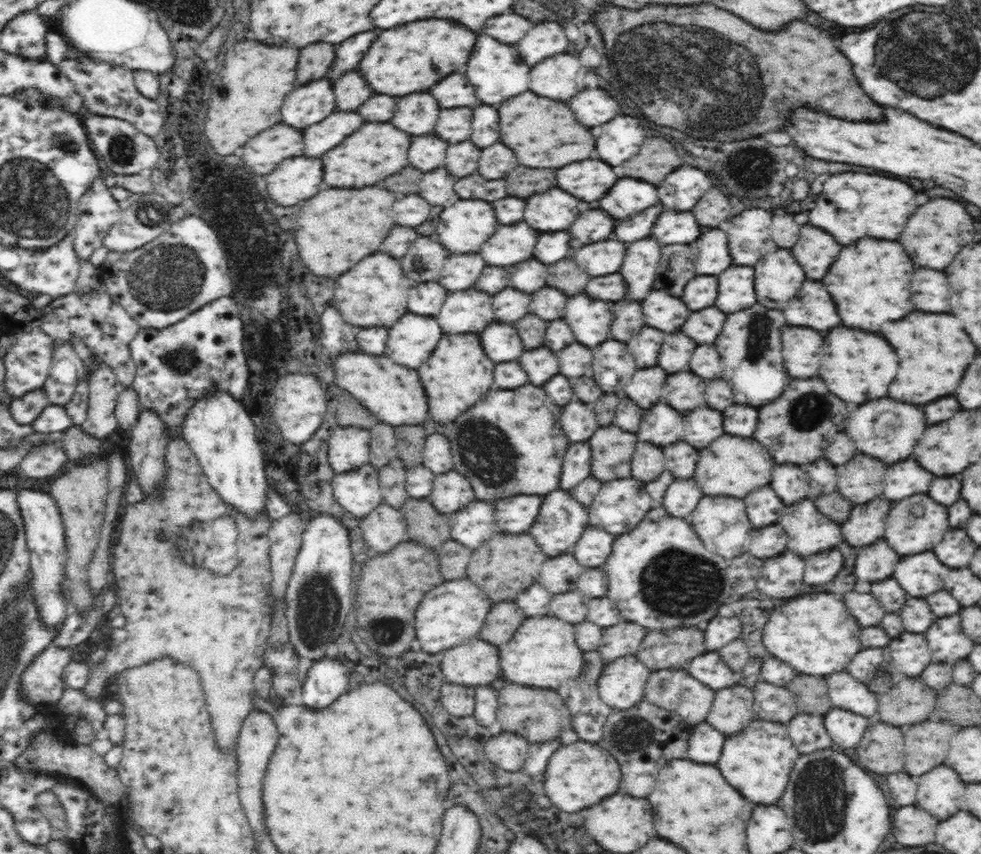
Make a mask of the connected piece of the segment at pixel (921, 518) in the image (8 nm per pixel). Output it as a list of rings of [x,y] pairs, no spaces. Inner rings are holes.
[[[916,494],[916,496],[910,496],[910,498],[896,502],[892,506],[892,512],[890,512],[890,518],[886,520],[886,524],[888,526],[886,526],[884,540],[902,556],[932,550],[934,544],[942,542],[942,536],[950,530],[948,508],[942,504],[936,504],[926,494]]]

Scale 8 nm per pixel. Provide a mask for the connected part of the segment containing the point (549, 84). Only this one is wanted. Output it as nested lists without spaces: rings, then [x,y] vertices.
[[[558,54],[530,70],[530,90],[552,100],[568,100],[586,88],[586,72],[578,58]]]

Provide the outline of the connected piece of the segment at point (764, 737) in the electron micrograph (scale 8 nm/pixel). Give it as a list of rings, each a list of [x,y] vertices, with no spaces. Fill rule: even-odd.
[[[754,718],[752,724],[746,726],[742,732],[726,738],[722,756],[716,762],[716,766],[722,770],[724,778],[748,800],[774,804],[784,794],[790,770],[798,756],[800,752],[792,744],[784,724]]]

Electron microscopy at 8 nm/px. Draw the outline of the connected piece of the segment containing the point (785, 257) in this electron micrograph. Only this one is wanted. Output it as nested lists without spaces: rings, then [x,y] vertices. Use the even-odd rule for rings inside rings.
[[[790,250],[766,254],[766,258],[756,262],[754,270],[756,270],[754,286],[758,302],[766,308],[776,310],[784,310],[786,302],[790,302],[798,294],[798,290],[806,280],[802,266],[796,262]]]

